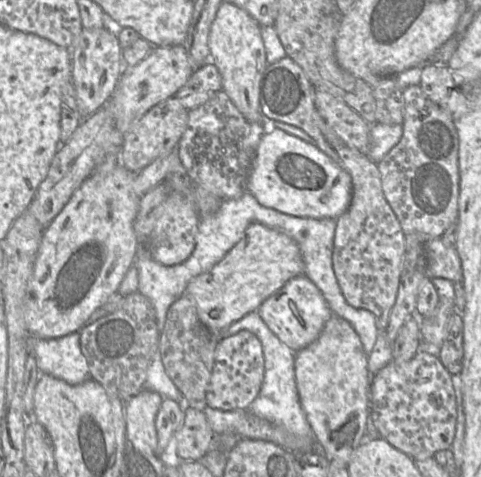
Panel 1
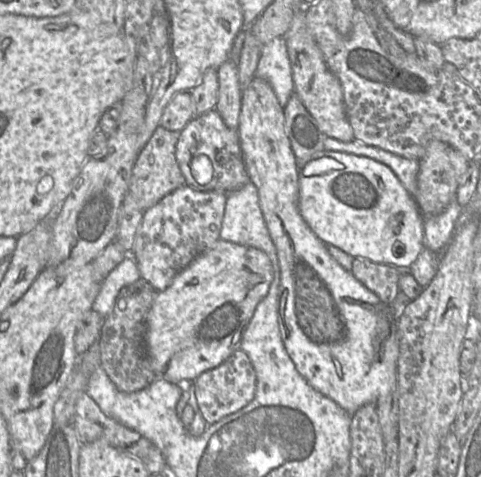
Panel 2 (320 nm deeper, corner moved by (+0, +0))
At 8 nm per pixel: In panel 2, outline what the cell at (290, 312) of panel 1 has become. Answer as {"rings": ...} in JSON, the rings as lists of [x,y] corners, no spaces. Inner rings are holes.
{"rings":[[[254,77],[251,83],[242,90],[241,109],[239,115],[238,134],[243,159],[251,182],[259,194],[260,208],[270,236],[277,250],[280,265],[280,302],[278,310],[278,324],[284,347],[289,357],[303,378],[318,392],[335,401],[341,408],[353,415],[360,407],[376,403],[379,397],[387,395],[397,384],[397,363],[399,358],[399,330],[396,314],[391,305],[384,303],[375,293],[359,282],[351,272],[345,270],[328,252],[327,244],[321,241],[303,219],[299,207],[299,174],[296,158],[285,131],[284,111],[268,82]]]}

